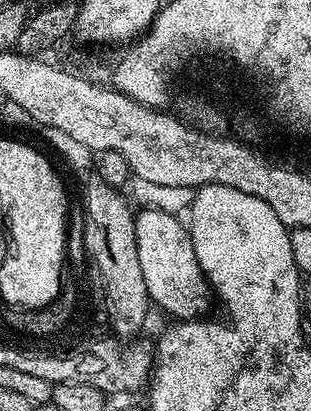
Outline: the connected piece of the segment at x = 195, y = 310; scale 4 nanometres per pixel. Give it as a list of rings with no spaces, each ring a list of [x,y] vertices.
[[[147,208],[141,210],[136,217],[136,240],[138,241],[138,262],[142,265],[142,278],[146,280],[146,289],[148,290],[148,298],[153,304],[156,303],[168,315],[173,315],[171,318],[176,321],[183,321],[186,319],[195,319],[197,317],[204,317],[209,314],[208,306],[214,303],[214,292],[208,285],[208,278],[202,273],[202,265],[198,265],[198,253],[194,253],[194,245],[192,244],[192,233],[187,226],[180,224],[181,220],[170,213],[160,212],[156,208]]]

